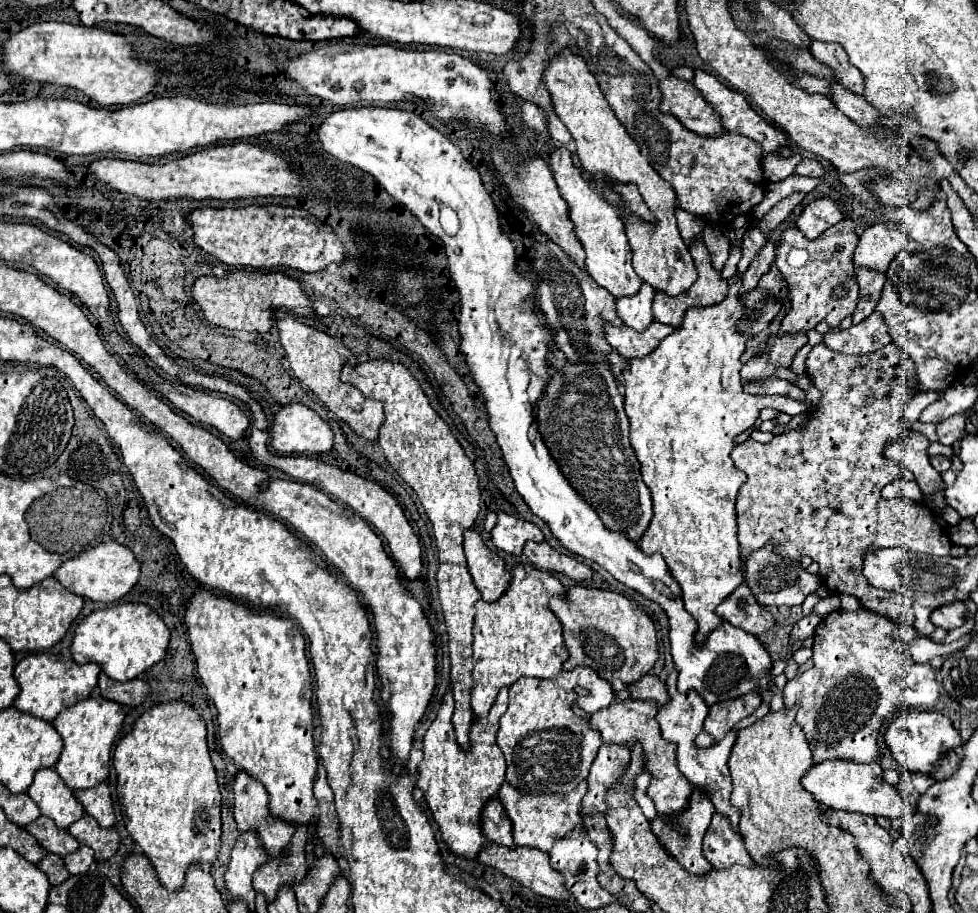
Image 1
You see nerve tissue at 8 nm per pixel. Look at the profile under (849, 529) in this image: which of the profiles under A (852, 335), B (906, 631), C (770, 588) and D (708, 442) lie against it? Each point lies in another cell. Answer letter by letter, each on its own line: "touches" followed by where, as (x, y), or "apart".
A: touches (854, 354)
B: touches (905, 623)
C: touches (774, 551)
D: touches (734, 506)

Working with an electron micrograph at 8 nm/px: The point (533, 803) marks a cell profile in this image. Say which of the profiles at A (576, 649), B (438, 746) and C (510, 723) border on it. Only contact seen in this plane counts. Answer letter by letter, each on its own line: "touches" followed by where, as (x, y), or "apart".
A: apart
B: touches (499, 789)
C: touches (542, 793)

